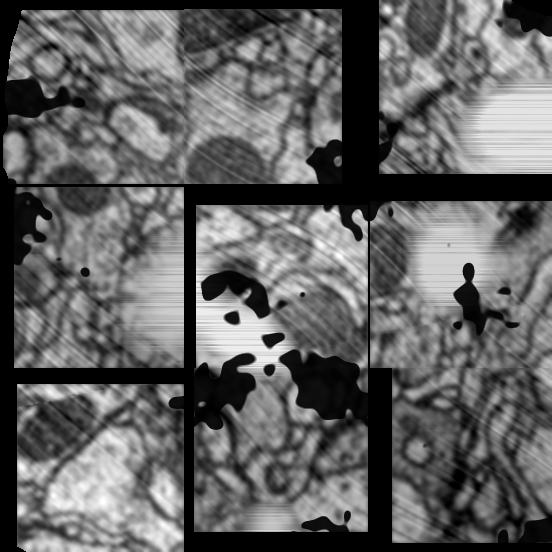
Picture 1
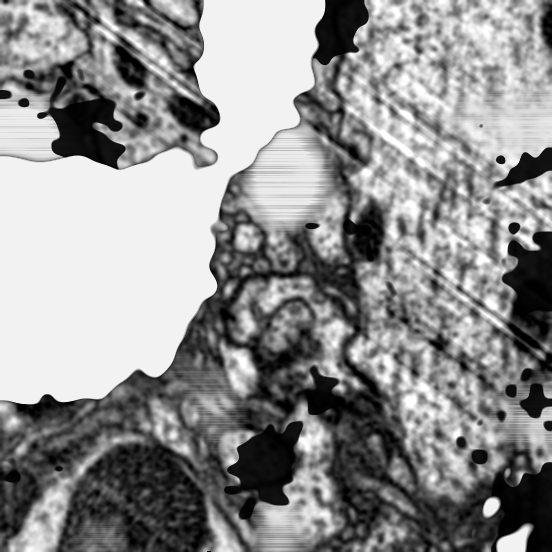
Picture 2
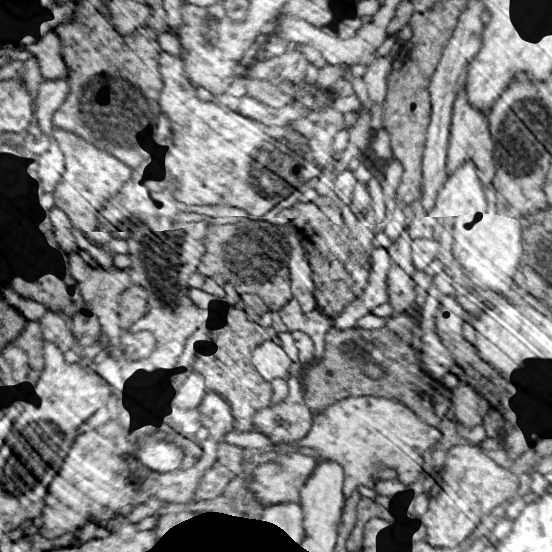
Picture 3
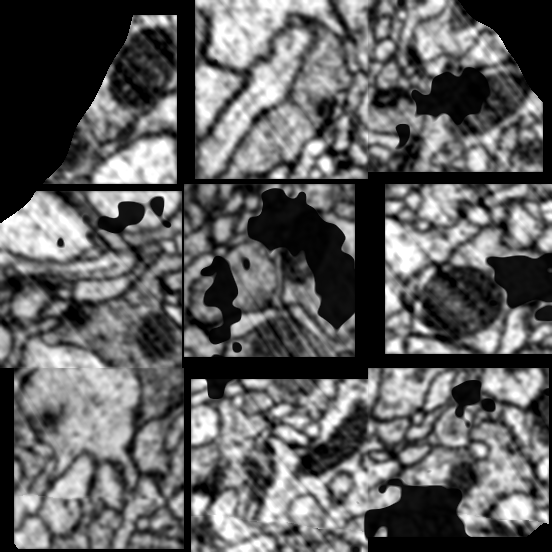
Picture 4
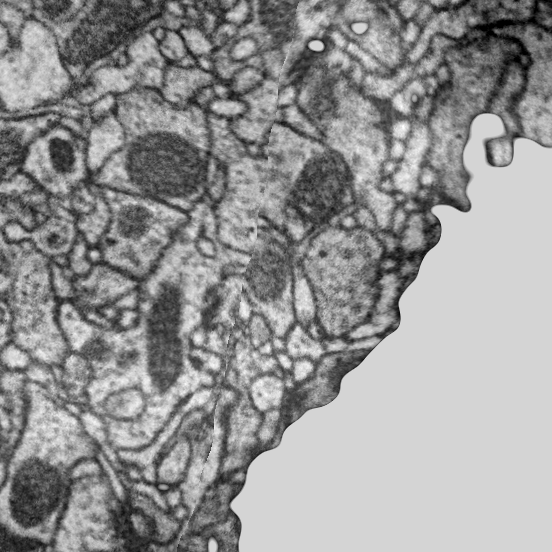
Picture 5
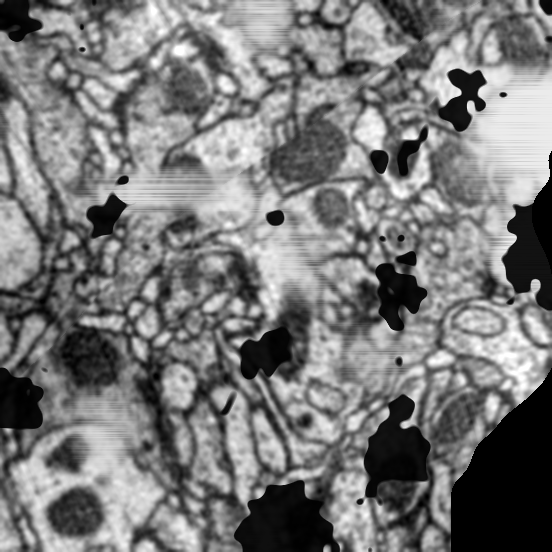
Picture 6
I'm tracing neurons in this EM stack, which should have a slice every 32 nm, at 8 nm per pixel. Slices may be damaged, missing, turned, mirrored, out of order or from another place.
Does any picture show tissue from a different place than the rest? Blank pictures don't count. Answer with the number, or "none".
2

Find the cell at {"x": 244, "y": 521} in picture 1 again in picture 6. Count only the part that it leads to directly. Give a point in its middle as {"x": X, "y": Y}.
{"x": 172, "y": 529}

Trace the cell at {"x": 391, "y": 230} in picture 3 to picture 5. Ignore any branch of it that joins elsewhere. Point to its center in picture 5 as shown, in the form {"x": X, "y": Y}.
{"x": 414, "y": 239}

